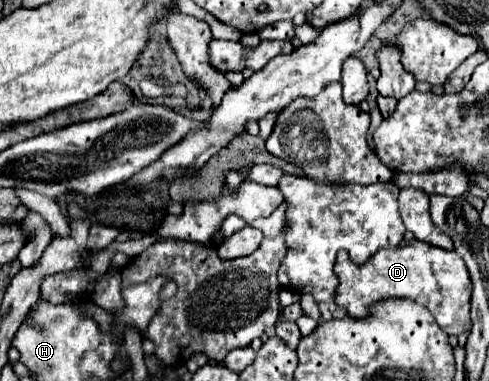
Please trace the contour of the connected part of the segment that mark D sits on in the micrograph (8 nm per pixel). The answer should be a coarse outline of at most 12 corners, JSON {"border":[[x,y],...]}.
{"border":[[423,241],[367,265],[339,251],[335,303],[367,317],[385,299],[423,303],[447,335],[471,329],[471,277]]}

